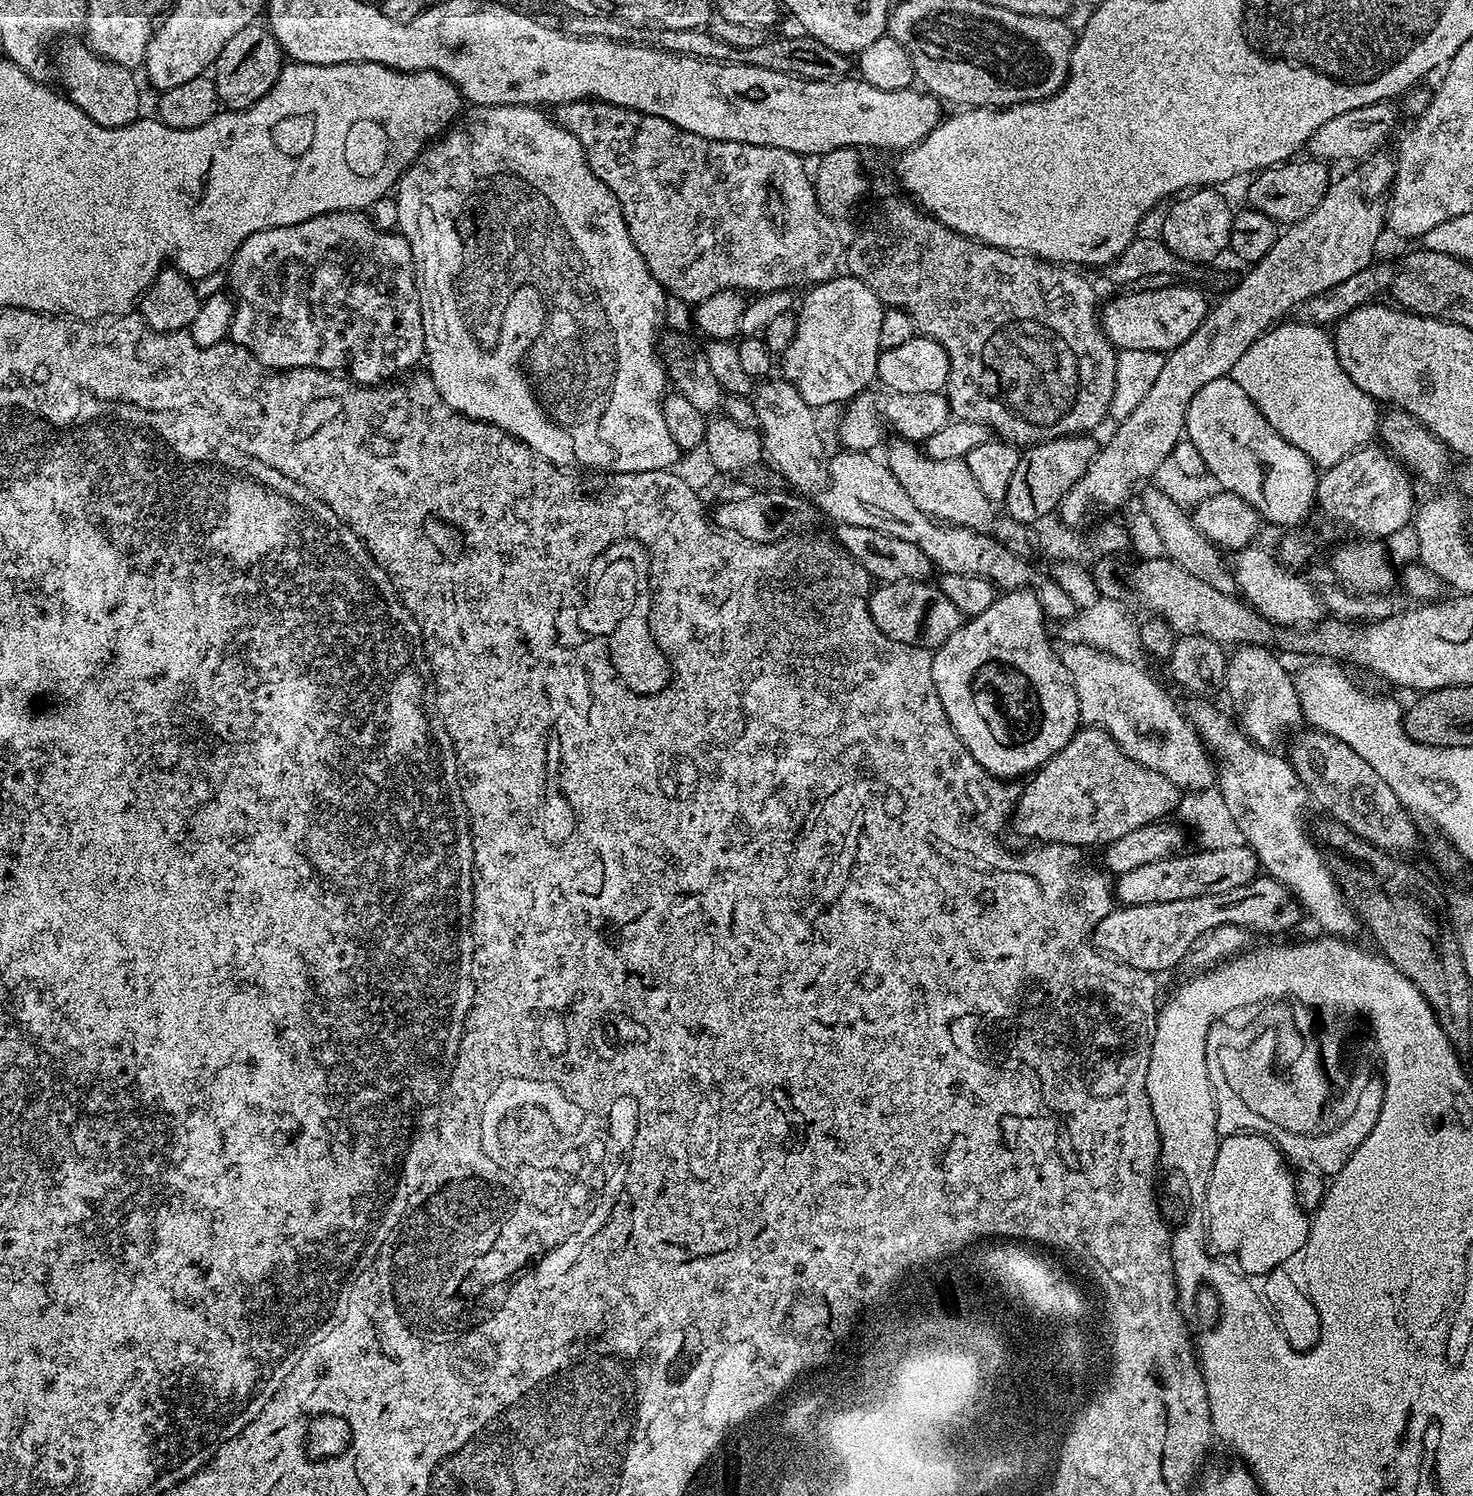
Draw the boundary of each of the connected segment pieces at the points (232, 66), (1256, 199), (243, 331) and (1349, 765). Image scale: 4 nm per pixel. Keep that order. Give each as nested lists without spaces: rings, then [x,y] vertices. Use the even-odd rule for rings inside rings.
[[[257,22],[246,26],[246,30],[238,30],[226,46],[222,46],[222,54],[218,54],[214,65],[214,79],[218,98],[225,109],[240,112],[243,108],[254,106],[278,82],[278,74],[284,69],[286,57],[274,34],[263,23]]]
[[[1293,158],[1255,173],[1251,177],[1252,185],[1248,188],[1247,207],[1266,214],[1266,218],[1276,221],[1280,226],[1296,224],[1302,218],[1306,218],[1306,214],[1314,211],[1318,202],[1322,202],[1322,198],[1328,193],[1329,165],[1323,160],[1300,159]]]
[[[363,211],[358,212],[327,212],[321,216],[310,218],[306,222],[298,222],[294,226],[278,226],[258,230],[258,234],[250,234],[238,246],[232,256],[232,263],[226,269],[228,275],[227,287],[230,289],[231,299],[234,301],[232,310],[232,330],[230,340],[239,344],[241,348],[248,349],[259,364],[268,370],[287,370],[290,368],[317,368],[323,372],[340,374],[348,364],[347,375],[361,386],[371,386],[384,381],[395,372],[407,373],[415,369],[416,364],[425,359],[424,350],[424,322],[426,313],[422,307],[422,292],[418,287],[418,273],[416,264],[412,261],[412,251],[407,238],[399,231],[380,228],[371,215]]]
[[[1307,731],[1296,734],[1301,736],[1291,737],[1292,749],[1286,752],[1286,758],[1306,786],[1314,804],[1358,838],[1378,846],[1383,852],[1408,854],[1404,852],[1414,851],[1416,832],[1412,829],[1413,813],[1405,808],[1398,794],[1394,794],[1394,790],[1390,790],[1390,786],[1375,772],[1374,766],[1354,754],[1346,742],[1325,732]]]

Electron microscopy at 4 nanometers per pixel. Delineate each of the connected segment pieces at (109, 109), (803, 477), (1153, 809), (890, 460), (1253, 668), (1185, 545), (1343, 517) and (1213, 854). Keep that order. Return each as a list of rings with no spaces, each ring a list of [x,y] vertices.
[[[80,38],[65,39],[60,46],[60,53],[54,56],[54,72],[57,77],[60,75],[59,87],[63,95],[74,106],[78,106],[78,110],[94,118],[98,126],[111,128],[121,128],[141,119],[140,84],[136,81],[137,73],[133,69],[103,60]]]
[[[768,378],[755,389],[750,401],[757,412],[760,423],[758,431],[767,459],[768,456],[772,459],[773,466],[793,484],[789,484],[793,489],[823,489],[826,483],[824,444],[816,429],[817,413],[802,402],[802,394],[798,394],[798,390],[794,390],[794,386],[783,378]]]
[[[1084,726],[1076,731],[1070,742],[1066,742],[1064,748],[1058,750],[1058,754],[1054,754],[1041,768],[1036,769],[1028,782],[1019,793],[1010,817],[1010,828],[1018,835],[1025,836],[1028,842],[1069,844],[1081,850],[1087,850],[1091,844],[1107,846],[1130,834],[1130,830],[1163,821],[1163,816],[1177,811],[1182,797],[1182,789],[1170,778],[1143,768],[1116,745],[1108,732],[1091,726]]]
[[[893,439],[888,448],[886,463],[889,470],[898,478],[902,490],[910,494],[914,506],[922,510],[933,520],[942,524],[951,524],[954,528],[975,528],[984,530],[993,523],[993,501],[982,494],[978,482],[974,482],[974,474],[970,474],[967,463],[963,459],[939,461],[921,450],[913,441]]]
[[[1241,644],[1233,652],[1236,653],[1228,656],[1228,670],[1223,683],[1223,687],[1228,688],[1228,700],[1232,703],[1231,715],[1256,747],[1275,749],[1280,746],[1276,744],[1283,742],[1284,735],[1286,740],[1304,720],[1293,673],[1288,673],[1283,662],[1275,656],[1277,653],[1263,644]]]
[[[1147,487],[1148,490],[1142,496],[1140,510],[1150,517],[1156,527],[1160,540],[1163,541],[1165,557],[1172,560],[1176,565],[1182,566],[1187,573],[1193,574],[1196,578],[1206,582],[1208,586],[1214,587],[1219,593],[1233,596],[1237,593],[1237,586],[1227,561],[1222,560],[1223,556],[1216,545],[1212,544],[1196,528],[1191,515],[1173,502],[1173,500],[1162,494],[1156,487]]]
[[[1383,446],[1355,448],[1334,466],[1323,469],[1316,481],[1316,504],[1328,520],[1345,524],[1360,538],[1385,538],[1400,532],[1414,520],[1412,484],[1409,473]]]
[[[1243,842],[1229,848],[1204,848],[1199,851],[1185,851],[1183,854],[1146,862],[1146,866],[1119,873],[1114,880],[1115,899],[1124,906],[1178,902],[1186,898],[1234,890],[1238,886],[1249,884],[1258,875],[1256,853]]]

